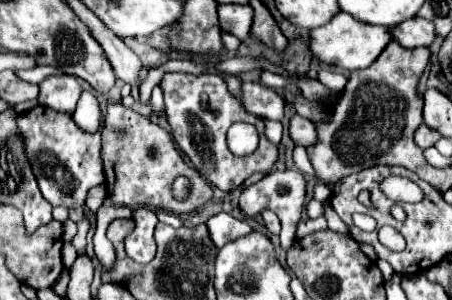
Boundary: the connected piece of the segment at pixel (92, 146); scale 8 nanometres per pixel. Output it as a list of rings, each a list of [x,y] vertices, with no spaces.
[[[37,105],[17,117],[17,127],[25,143],[25,155],[37,175],[39,189],[53,207],[83,207],[87,191],[105,183],[101,167],[101,135],[81,131],[71,115]]]

